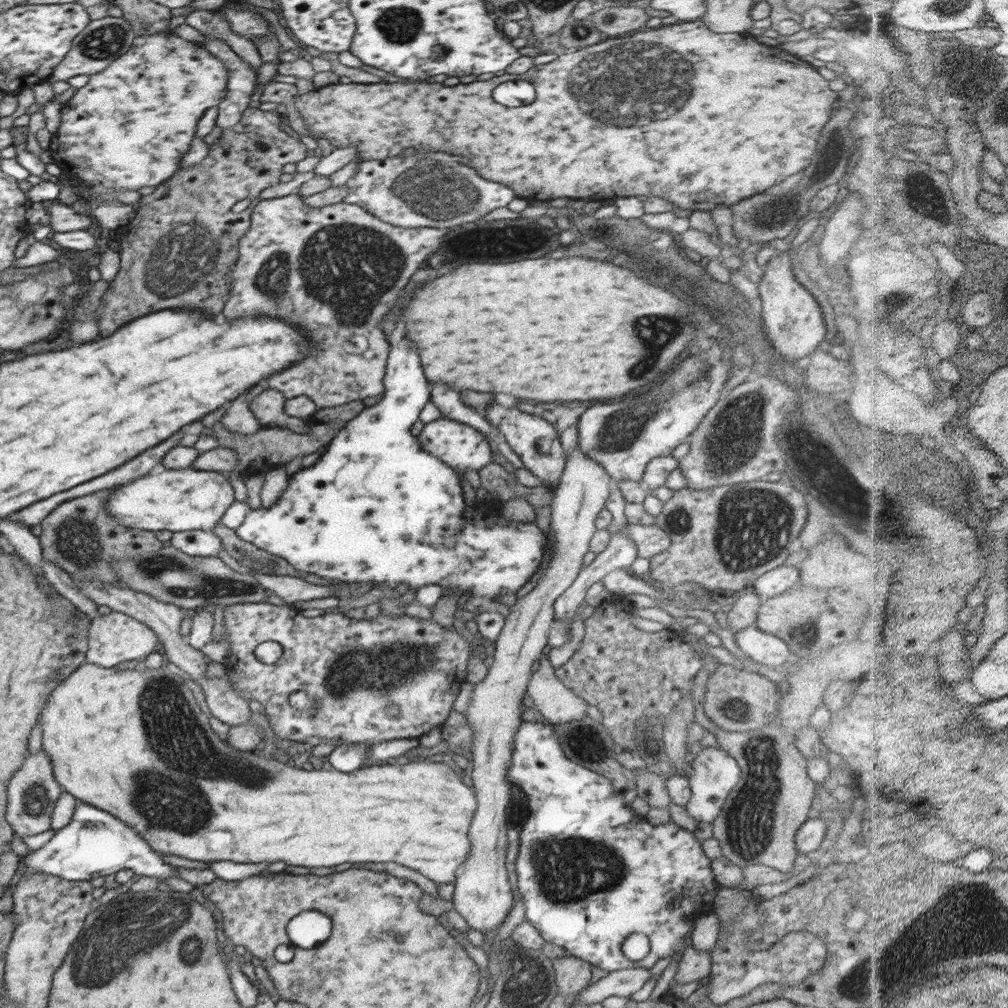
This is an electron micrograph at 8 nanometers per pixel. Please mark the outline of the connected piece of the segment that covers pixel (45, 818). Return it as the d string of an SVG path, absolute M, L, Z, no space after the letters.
M28 751L20 770L13 772L7 786L8 804L6 820L12 825L16 836L32 836L51 829L53 810L63 788L56 782L50 757L43 751L32 755Z

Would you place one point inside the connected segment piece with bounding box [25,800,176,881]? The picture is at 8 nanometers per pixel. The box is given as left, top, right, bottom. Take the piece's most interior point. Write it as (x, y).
(94, 843)

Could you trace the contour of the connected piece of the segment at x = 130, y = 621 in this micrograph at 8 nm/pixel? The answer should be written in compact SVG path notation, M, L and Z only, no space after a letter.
M112 611L90 620L85 662L111 669L118 666L120 662L145 659L148 654L159 650L159 648L160 642L154 630L127 614Z

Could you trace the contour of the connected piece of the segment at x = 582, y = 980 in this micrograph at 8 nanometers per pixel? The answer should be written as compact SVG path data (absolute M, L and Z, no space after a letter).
M571 955L551 961L556 970L556 985L560 995L579 995L589 986L592 978L590 963Z

